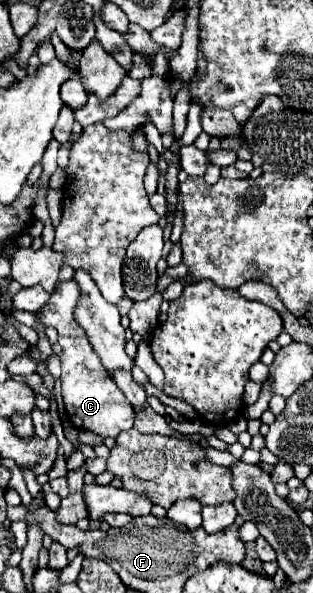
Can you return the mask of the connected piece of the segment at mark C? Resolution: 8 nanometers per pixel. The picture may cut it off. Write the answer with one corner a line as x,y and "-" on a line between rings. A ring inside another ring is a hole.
71,279
61,282
57,292
50,296
41,308
43,324
52,326
58,332
58,343
63,346
61,354
61,386
63,386
63,402
69,422
75,428
91,430
103,438
117,438
123,430
129,430
133,426
133,406
129,400
125,400
123,392
117,388
113,378
105,372
101,360
97,360
97,354
93,348
89,348
89,338
85,336
85,330
74,320
80,290
77,283

